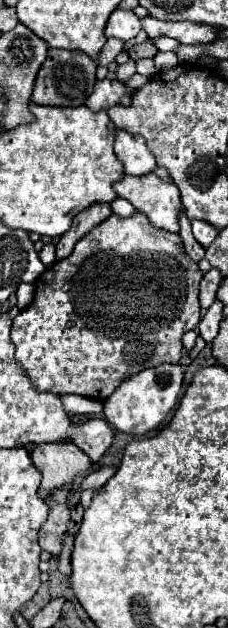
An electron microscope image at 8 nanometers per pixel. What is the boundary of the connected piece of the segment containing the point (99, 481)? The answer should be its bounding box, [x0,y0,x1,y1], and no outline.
[81,467,115,489]

